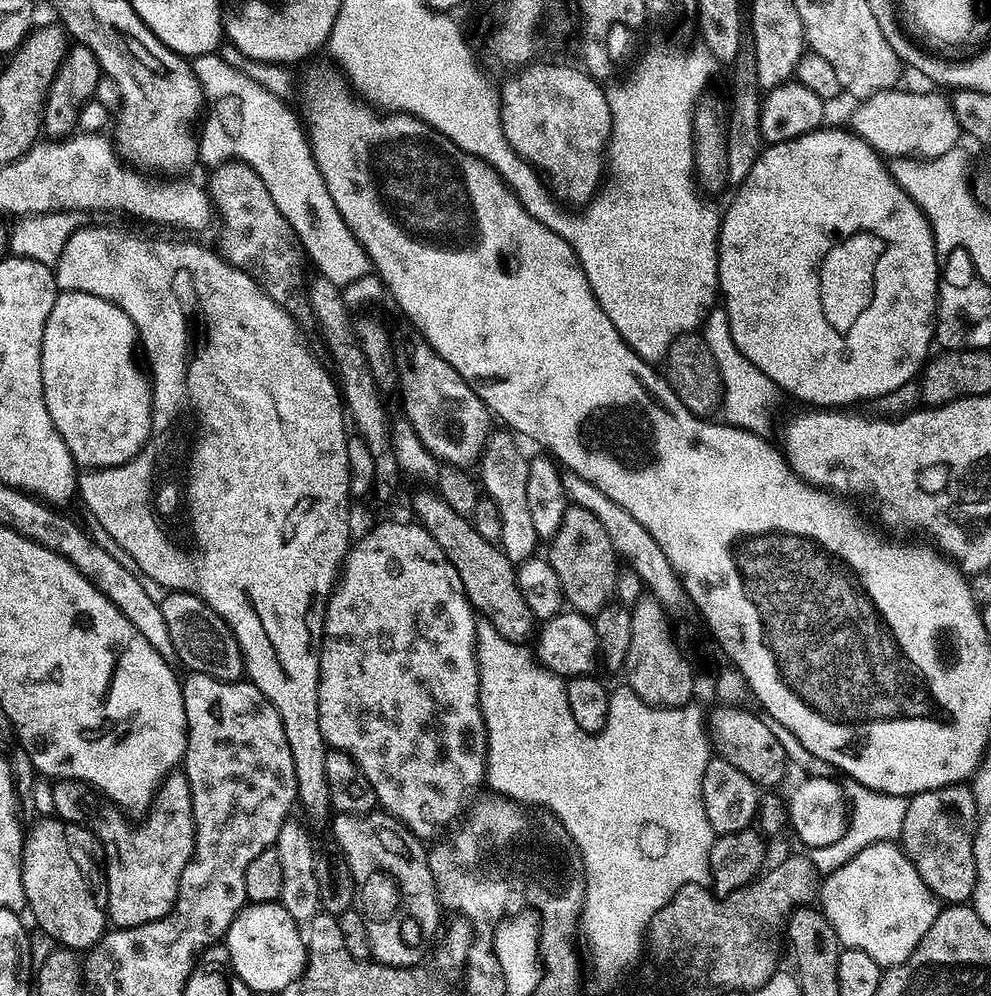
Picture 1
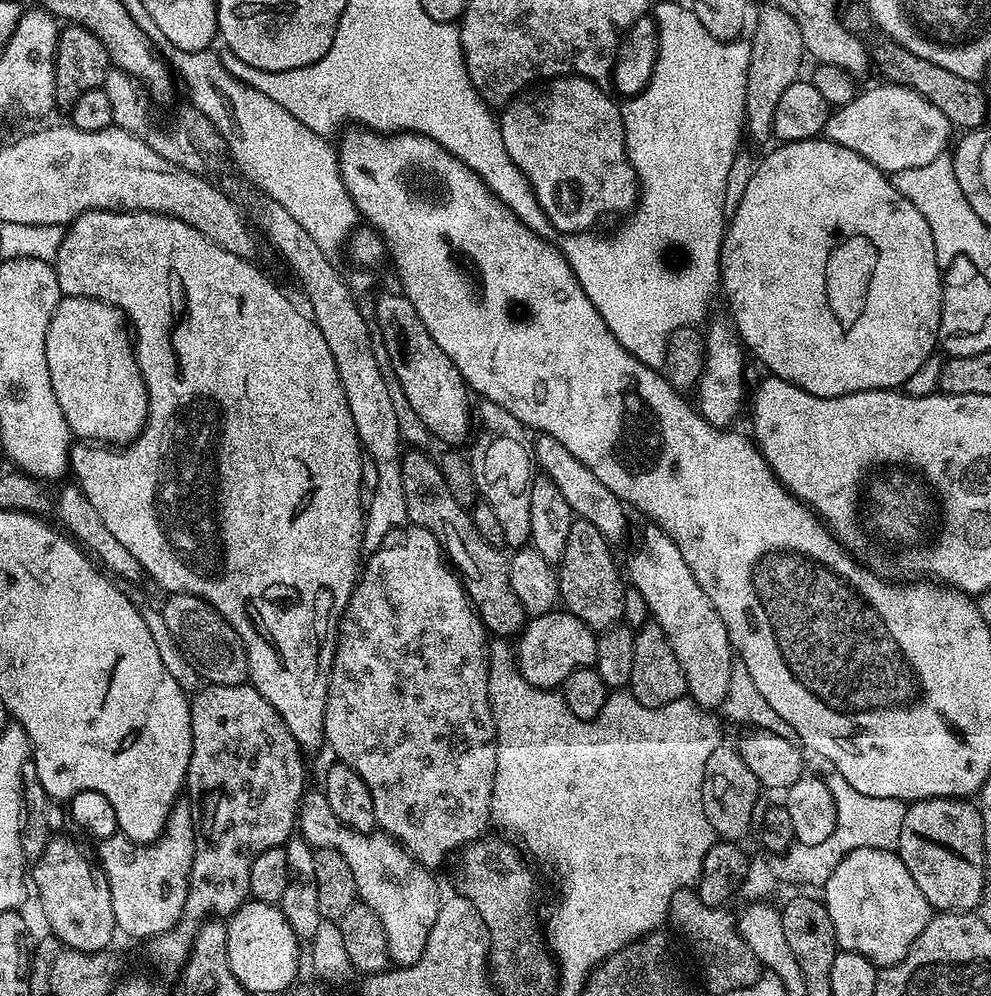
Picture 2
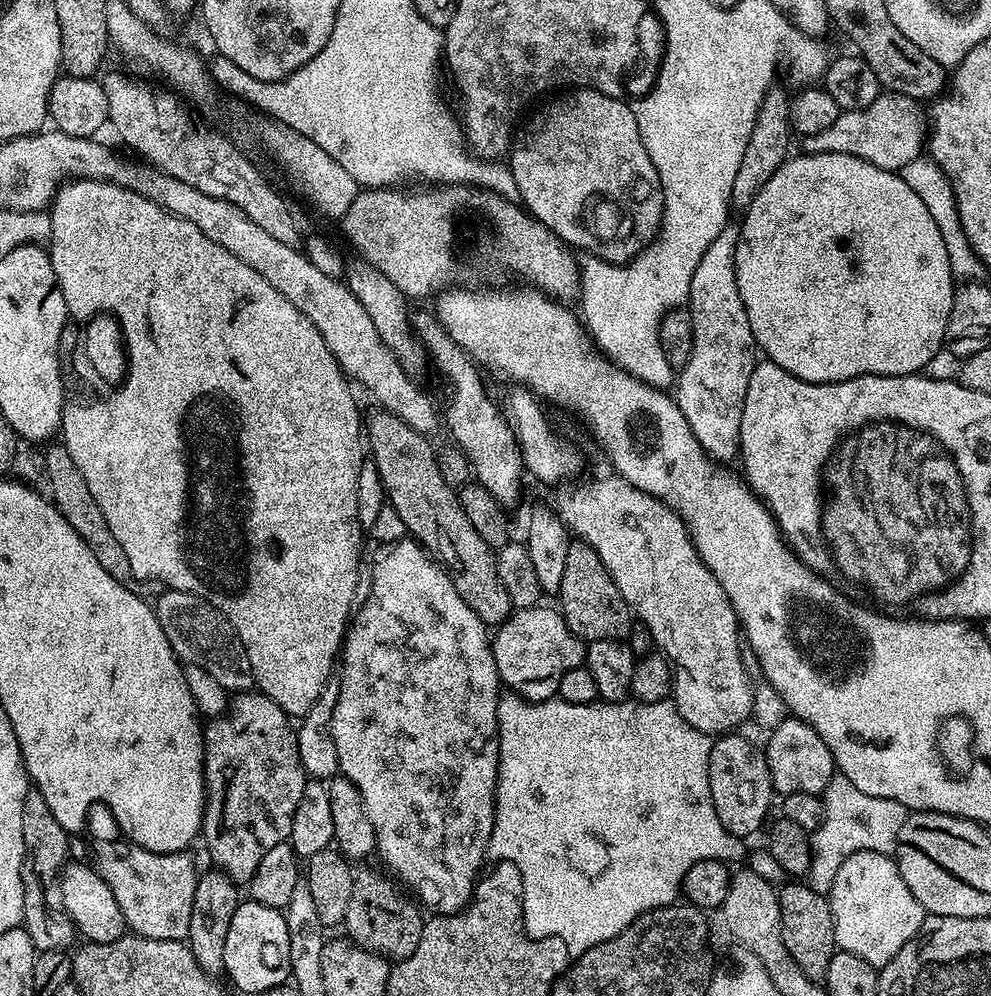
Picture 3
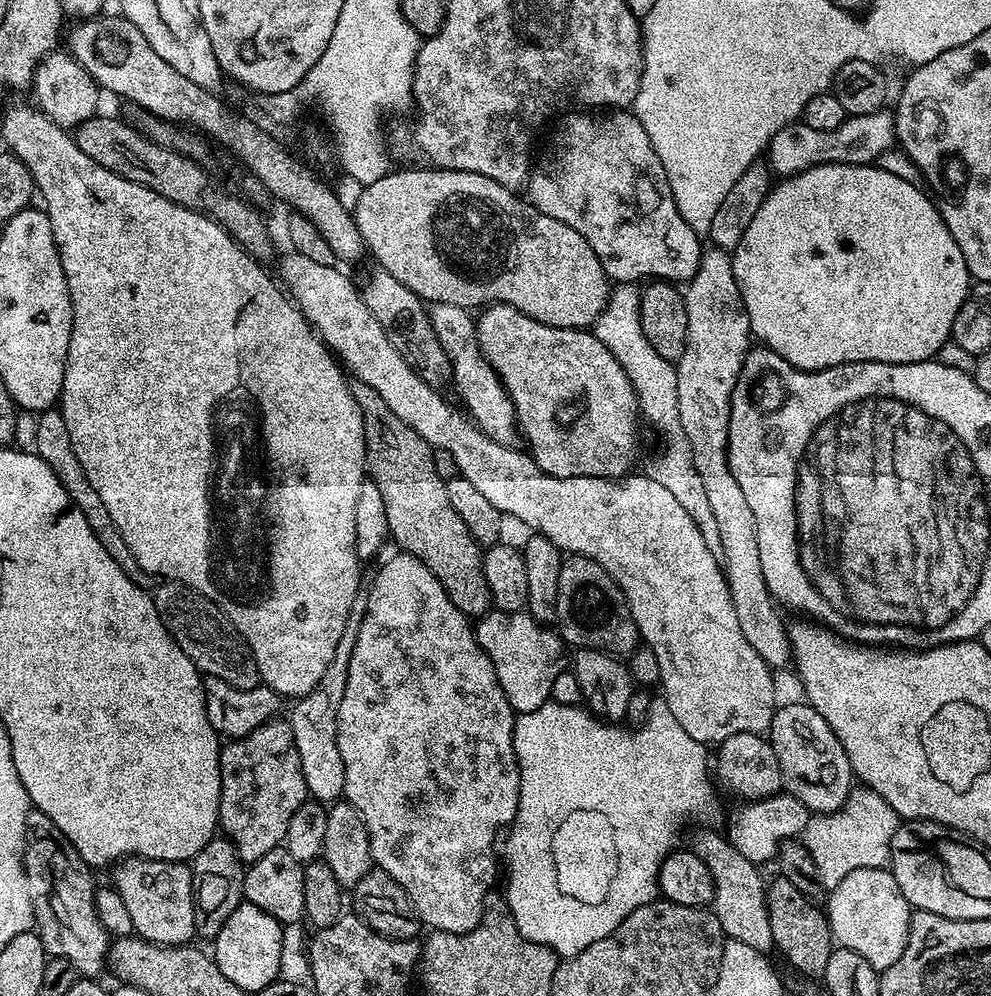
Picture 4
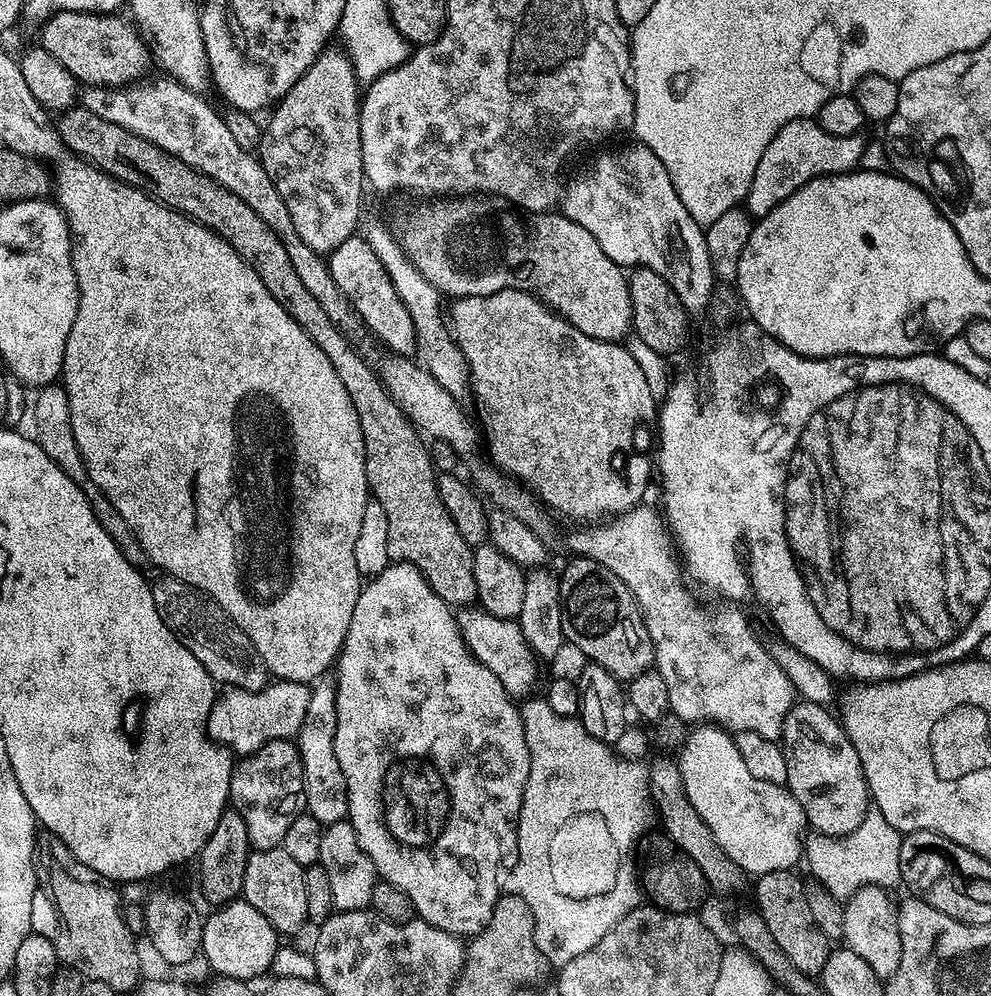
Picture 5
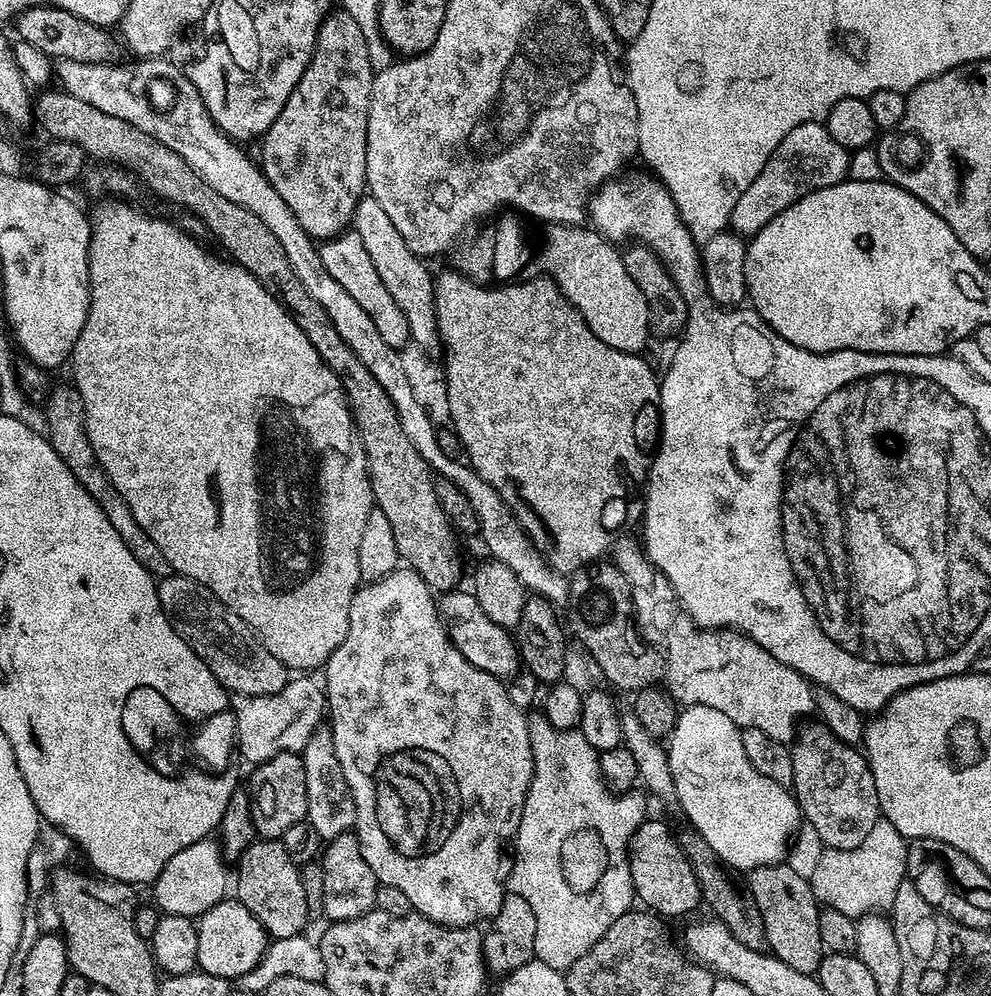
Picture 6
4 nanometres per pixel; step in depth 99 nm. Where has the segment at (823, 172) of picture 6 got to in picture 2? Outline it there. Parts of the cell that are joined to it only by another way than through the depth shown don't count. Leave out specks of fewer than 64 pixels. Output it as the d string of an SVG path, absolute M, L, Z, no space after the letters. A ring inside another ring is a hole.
M879 83L865 92L857 91L849 104L839 105L829 115L823 135L838 146L846 146L846 150L854 150L854 154L862 154L885 174L903 168L914 170L914 166L926 166L926 162L945 155L950 131L946 115L914 89Z

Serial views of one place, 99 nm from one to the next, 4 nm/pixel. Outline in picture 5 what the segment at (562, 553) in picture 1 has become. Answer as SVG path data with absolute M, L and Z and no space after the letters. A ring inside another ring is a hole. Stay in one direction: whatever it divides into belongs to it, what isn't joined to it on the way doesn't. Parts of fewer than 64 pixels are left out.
M576 556L565 566L559 569L560 577L560 605L562 606L562 634L569 645L573 644L582 655L591 663L602 666L614 674L614 678L621 682L632 680L638 674L644 672L656 663L654 646L650 634L646 630L644 616L636 599L630 594L630 590L606 566L594 562L585 556Z

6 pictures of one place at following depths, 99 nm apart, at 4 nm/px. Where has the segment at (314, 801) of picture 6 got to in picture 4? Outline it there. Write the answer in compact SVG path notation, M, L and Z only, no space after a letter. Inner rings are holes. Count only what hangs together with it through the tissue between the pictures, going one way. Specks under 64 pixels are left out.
M362 586L354 598L354 606L350 606L346 627L342 629L342 638L338 638L338 647L334 650L334 658L330 658L330 666L326 666L322 678L318 678L318 686L314 686L310 694L299 697L293 703L296 705L292 708L292 716L290 715L309 797L325 806L337 803L344 794L346 770L342 766L342 754L338 750L338 706L342 706L342 694L346 694L346 674L350 674L350 657L354 654L354 642L358 642L358 630L362 630L362 618L366 618L367 601L368 588Z

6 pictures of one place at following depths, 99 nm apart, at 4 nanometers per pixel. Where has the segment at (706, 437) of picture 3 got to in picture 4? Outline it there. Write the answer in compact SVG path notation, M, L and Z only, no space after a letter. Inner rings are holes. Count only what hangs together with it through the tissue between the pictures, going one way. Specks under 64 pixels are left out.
M715 246L709 247L700 257L700 265L694 274L692 280L687 281L686 287L683 289L684 301L686 302L686 350L682 350L682 358L675 361L676 373L678 374L678 414L682 422L682 430L684 438L692 447L692 457L694 458L694 466L698 470L698 478L702 478L702 486L706 486L706 502L710 502L710 510L714 510L714 518L718 521L718 530L722 530L722 554L724 559L722 567L724 577L728 579L728 589L730 590L730 598L734 602L734 614L738 614L738 627L742 630L742 635L746 638L746 642L750 642L750 646L754 646L754 650L758 650L758 654L763 658L768 667L773 670L789 667L790 661L793 659L792 643L788 641L788 628L784 620L780 617L781 609L778 607L777 601L772 599L772 595L768 592L766 586L766 578L762 574L762 558L758 554L758 530L754 522L754 510L750 510L750 506L746 502L746 494L742 494L742 486L738 486L738 482L734 478L734 474L728 465L728 427L730 426L730 402L734 394L734 386L738 382L738 374L744 365L744 359L748 357L750 349L754 344L752 335L752 327L750 326L750 318L744 309L742 302L742 294L738 290L738 282L734 278L734 266L732 265L732 252L724 251L723 248Z

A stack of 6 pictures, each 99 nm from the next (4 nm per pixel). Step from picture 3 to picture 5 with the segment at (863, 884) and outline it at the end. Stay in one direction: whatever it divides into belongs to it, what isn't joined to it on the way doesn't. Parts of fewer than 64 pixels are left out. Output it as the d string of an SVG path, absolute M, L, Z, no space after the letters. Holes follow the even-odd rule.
M868 884L859 888L853 896L848 897L844 909L843 943L854 954L858 954L870 965L870 970L882 978L890 977L898 970L898 962L902 962L902 938L898 930L896 917L897 905L887 891L877 884Z

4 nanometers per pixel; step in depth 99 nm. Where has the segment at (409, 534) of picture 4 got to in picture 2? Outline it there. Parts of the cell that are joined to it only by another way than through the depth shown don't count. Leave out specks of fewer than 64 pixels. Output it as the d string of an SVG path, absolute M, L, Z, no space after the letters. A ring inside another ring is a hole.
M408 450L403 453L400 461L402 468L402 490L406 490L406 510L409 521L415 527L430 530L436 539L440 541L444 555L450 561L451 567L458 573L460 582L468 593L468 600L476 609L476 615L483 622L485 629L496 638L512 638L524 629L526 613L522 610L522 602L514 595L514 589L510 586L510 574L508 573L509 557L500 553L501 549L495 544L488 544L478 530L474 530L471 511L465 505L454 499L450 494L446 482L442 479L440 465L424 453L424 450Z

